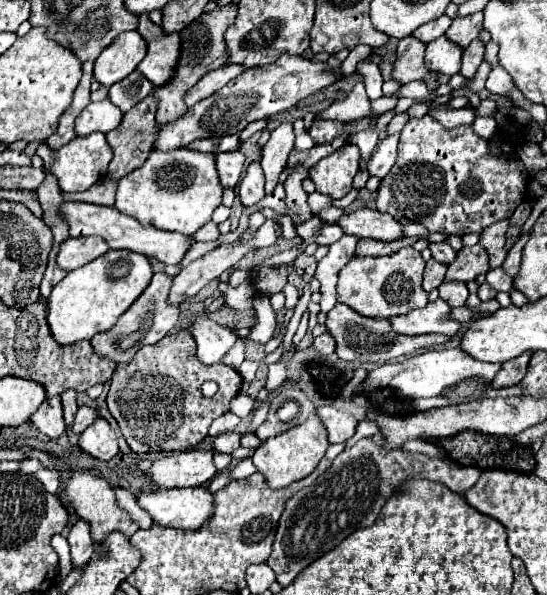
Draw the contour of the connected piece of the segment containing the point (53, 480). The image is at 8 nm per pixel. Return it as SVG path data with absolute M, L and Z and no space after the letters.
M44 468L44 470L38 470L34 476L46 486L48 492L56 494L56 492L60 490L60 474L58 474L56 470L48 470L48 468Z

